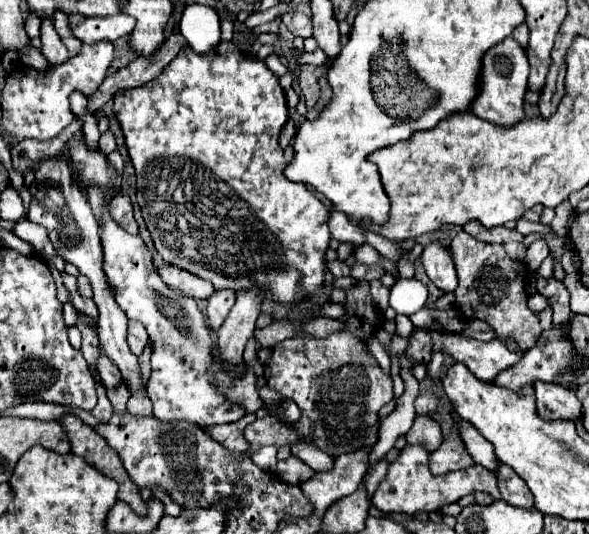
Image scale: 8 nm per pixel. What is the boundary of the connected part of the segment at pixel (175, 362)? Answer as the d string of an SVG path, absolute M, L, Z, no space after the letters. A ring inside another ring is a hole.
M78 131L68 143L66 149L72 159L72 167L76 169L78 177L88 181L98 181L104 189L106 209L104 209L104 223L100 227L100 239L104 247L104 273L108 281L112 283L116 291L116 303L120 309L128 315L128 319L140 321L148 331L148 341L152 345L152 373L148 379L148 397L154 405L154 417L162 421L192 421L202 427L220 425L220 423L234 423L238 421L246 411L240 405L234 405L222 393L218 393L214 379L210 377L210 363L220 363L222 371L230 377L240 377L242 371L226 367L220 357L216 357L214 351L214 339L212 331L206 327L206 319L200 313L196 301L192 297L186 297L178 293L176 289L170 289L164 285L158 273L154 273L152 253L148 251L146 243L140 235L126 233L118 223L112 221L108 213L108 203L112 197L120 191L120 187L108 195L106 183L108 179L116 179L120 185L120 175L106 163L106 155L100 151L90 151L84 143L82 131Z

